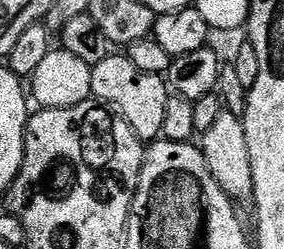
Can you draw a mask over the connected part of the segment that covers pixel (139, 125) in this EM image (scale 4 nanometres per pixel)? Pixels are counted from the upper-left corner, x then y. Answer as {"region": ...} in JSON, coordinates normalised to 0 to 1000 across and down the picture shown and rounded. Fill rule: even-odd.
{"region":[[[387,209],[373,241],[324,269],[324,394],[426,458],[444,498],[458,498],[458,514],[511,578],[532,578],[574,542],[570,494],[585,486],[585,418],[595,390],[588,325],[560,297],[500,289],[500,273],[482,273],[447,213]]]}

